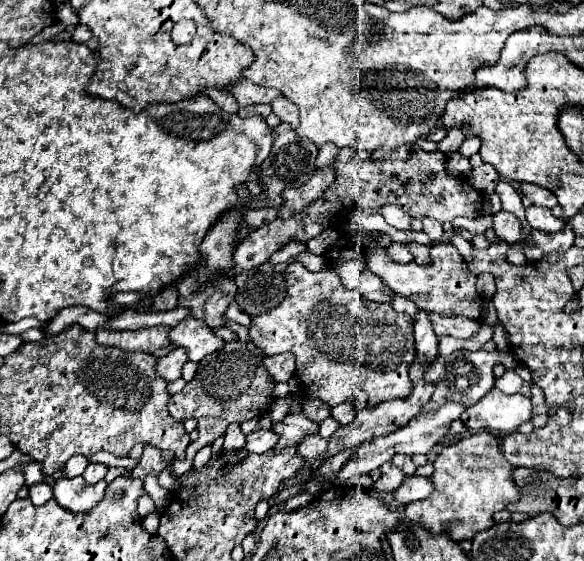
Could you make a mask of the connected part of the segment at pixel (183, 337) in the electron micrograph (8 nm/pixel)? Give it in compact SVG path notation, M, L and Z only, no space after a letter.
M186 317L176 327L170 329L168 339L176 347L184 347L188 351L190 361L200 361L204 355L220 349L224 341L212 333L212 329L206 323L200 323L198 319Z

